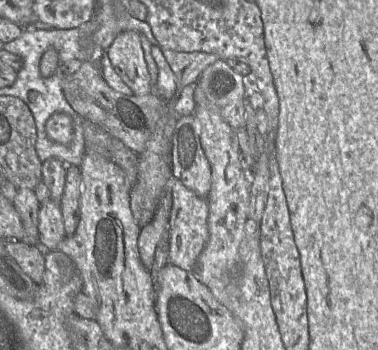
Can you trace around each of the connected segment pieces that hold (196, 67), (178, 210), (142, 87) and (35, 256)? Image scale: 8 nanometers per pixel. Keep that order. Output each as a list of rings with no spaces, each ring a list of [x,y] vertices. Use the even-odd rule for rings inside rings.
[[[157,44],[175,74],[177,89],[196,84],[201,73],[219,59],[214,53],[202,51],[177,52]]]
[[[174,176],[172,177],[170,188],[173,201],[168,226],[170,243],[169,263],[187,271],[193,271],[197,259],[209,239],[208,198],[199,197]]]
[[[138,32],[118,34],[106,54],[114,71],[134,94],[145,95],[153,91]]]
[[[5,240],[5,248],[21,269],[39,285],[45,272],[45,251],[42,247],[28,245],[21,240]]]

